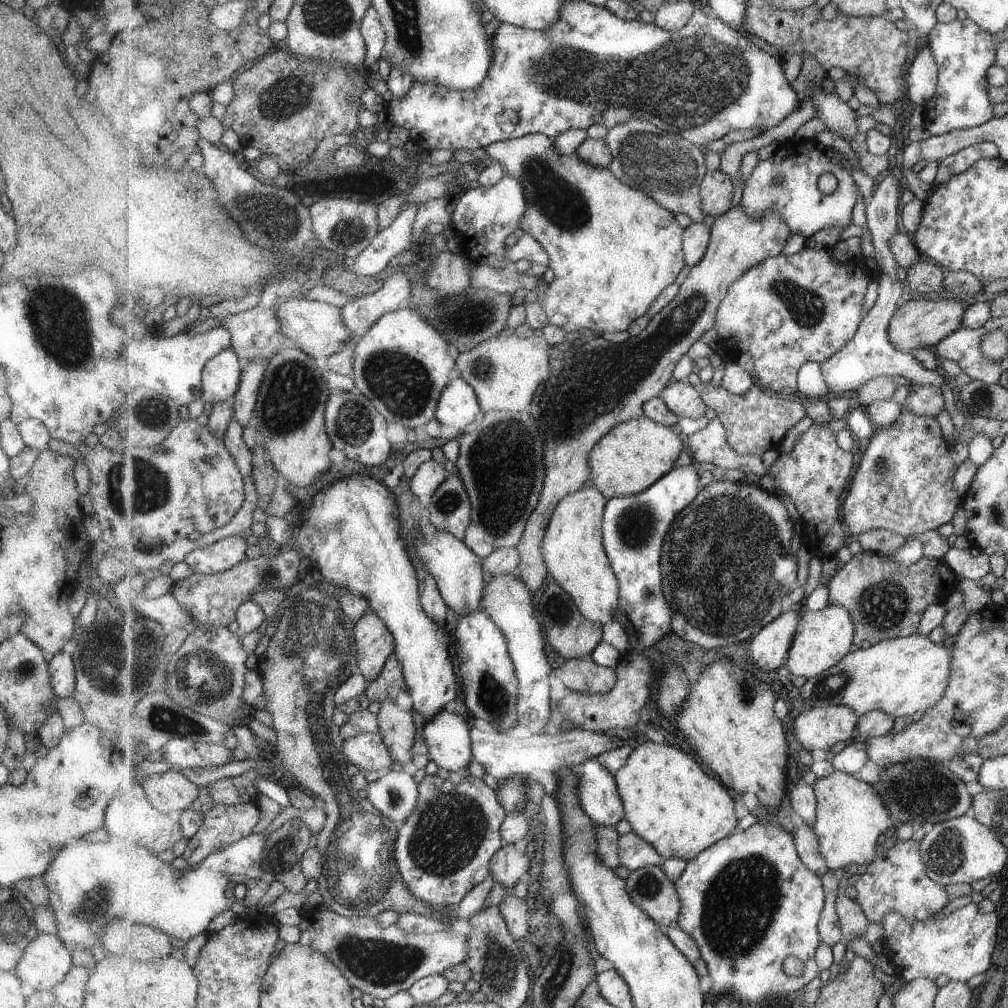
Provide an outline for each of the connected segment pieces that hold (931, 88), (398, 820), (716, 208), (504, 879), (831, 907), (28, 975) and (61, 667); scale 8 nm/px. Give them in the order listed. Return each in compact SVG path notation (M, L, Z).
M925 43L918 48L916 57L912 60L912 65L908 70L908 98L915 104L925 107L932 100L938 87L938 64L934 57L933 51L929 45Z
M389 770L381 773L374 782L369 782L366 799L386 817L393 818L395 828L412 815L419 800L420 783L402 770Z
M718 170L709 171L702 180L702 210L704 214L718 218L724 215L733 204L735 186L727 174Z
M504 845L504 848L492 858L490 876L493 882L501 883L501 886L511 889L529 870L529 866L531 866L529 858L517 852L514 845Z
M829 870L825 876L821 876L821 882L823 882L823 890L825 890L825 908L821 912L818 929L822 942L831 947L843 942L842 926L836 907L838 899L837 881L833 871Z
M38 933L23 949L12 972L21 984L28 984L34 991L46 991L61 982L72 967L69 952L54 934Z
M63 651L48 658L49 682L55 700L72 696L74 691L73 655Z

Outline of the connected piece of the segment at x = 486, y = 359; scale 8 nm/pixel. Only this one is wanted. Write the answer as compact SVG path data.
M505 331L471 350L457 353L456 366L460 377L476 390L484 413L501 410L521 412L533 402L541 382L551 376L551 348L542 336L520 338L512 331Z

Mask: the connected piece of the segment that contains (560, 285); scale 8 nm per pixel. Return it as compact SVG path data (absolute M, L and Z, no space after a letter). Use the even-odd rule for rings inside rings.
M541 133L528 134L518 139L509 139L508 141L499 141L489 145L485 151L493 161L499 161L506 170L507 175L511 175L519 180L523 185L525 196L527 199L527 210L521 217L519 226L524 233L533 236L539 241L539 244L545 248L550 256L548 267L554 274L554 279L549 284L547 291L543 296L537 296L537 302L543 305L543 308L549 315L551 324L555 324L566 330L568 338L580 338L578 330L595 330L595 332L623 332L627 330L637 318L641 318L643 314L654 313L657 308L657 300L661 297L664 290L674 284L679 276L679 272L685 268L684 257L684 229L677 222L675 213L668 208L661 206L657 199L649 196L644 190L637 187L629 186L622 181L612 170L607 167L600 167L586 161L580 157L577 151L571 154L563 154L556 147L556 140Z

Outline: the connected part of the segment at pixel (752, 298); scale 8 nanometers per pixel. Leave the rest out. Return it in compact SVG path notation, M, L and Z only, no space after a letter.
M804 247L793 255L781 254L776 257L768 258L758 265L755 265L730 286L727 296L721 303L720 310L717 313L716 325L714 326L719 334L719 351L724 355L731 356L735 356L741 352L748 352L751 358L753 358L753 364L755 366L753 374L757 385L769 387L771 390L783 396L795 396L795 394L799 394L797 380L800 368L806 362L811 361L817 361L823 364L828 358L838 353L856 335L856 332L860 328L861 321L863 321L866 316L866 296L869 283L872 280L872 274L869 272L869 268L865 262L864 258L861 258L850 261L849 263L838 263L832 258L828 249L816 251Z

